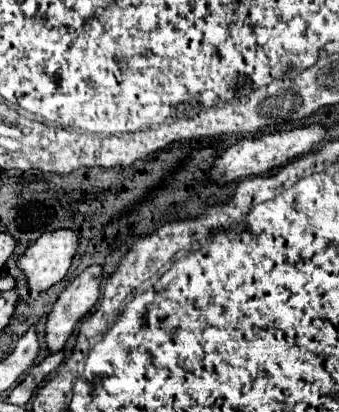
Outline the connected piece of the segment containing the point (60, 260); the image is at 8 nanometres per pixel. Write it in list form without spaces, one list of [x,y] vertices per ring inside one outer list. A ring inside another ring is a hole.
[[[72,230],[42,234],[22,256],[16,258],[16,266],[26,276],[26,286],[42,292],[60,282],[72,264],[76,248],[78,236]]]

